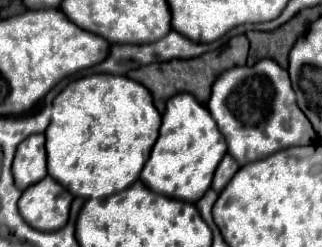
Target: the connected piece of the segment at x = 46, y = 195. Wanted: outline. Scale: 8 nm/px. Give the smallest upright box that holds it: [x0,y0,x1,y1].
[18,177,74,231]

